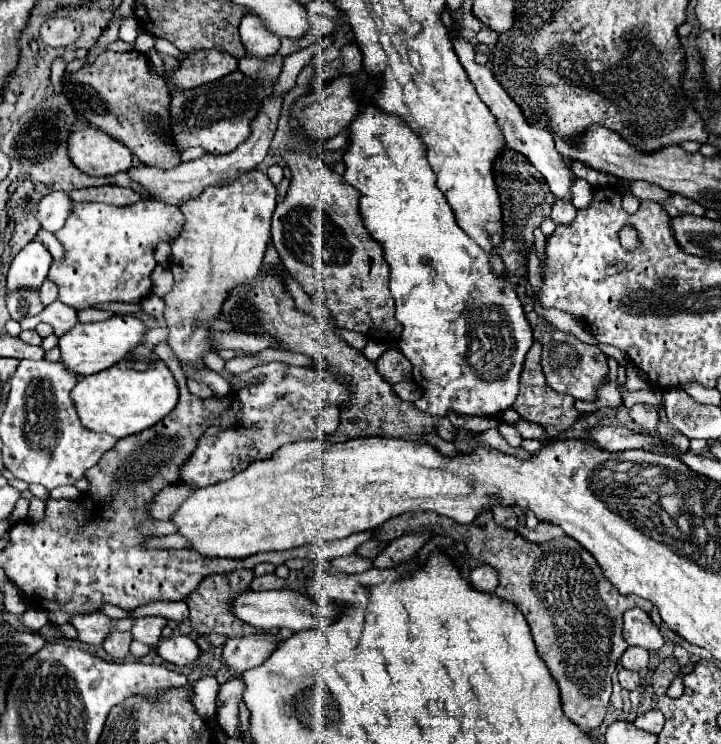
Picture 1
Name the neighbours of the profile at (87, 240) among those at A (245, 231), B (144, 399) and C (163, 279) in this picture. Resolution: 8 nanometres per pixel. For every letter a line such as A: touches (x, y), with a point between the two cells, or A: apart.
A: touches (182, 222)
B: apart
C: touches (150, 278)

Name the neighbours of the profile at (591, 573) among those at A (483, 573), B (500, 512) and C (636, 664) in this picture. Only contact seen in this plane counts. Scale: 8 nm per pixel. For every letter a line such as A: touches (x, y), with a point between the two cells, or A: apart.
A: touches (494, 571)
B: touches (500, 523)
C: touches (622, 654)

